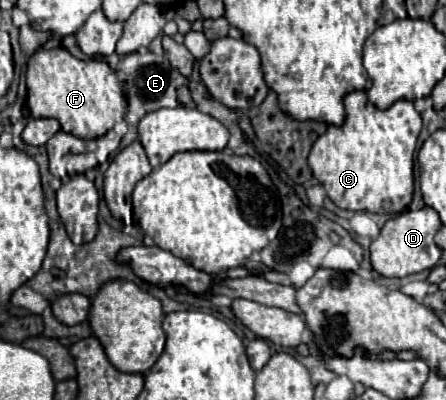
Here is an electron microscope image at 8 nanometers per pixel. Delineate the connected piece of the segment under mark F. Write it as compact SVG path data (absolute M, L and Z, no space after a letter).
M66 48L38 50L28 60L27 103L34 118L56 118L64 132L84 140L104 136L126 114L126 98L114 70L102 60L78 60Z

